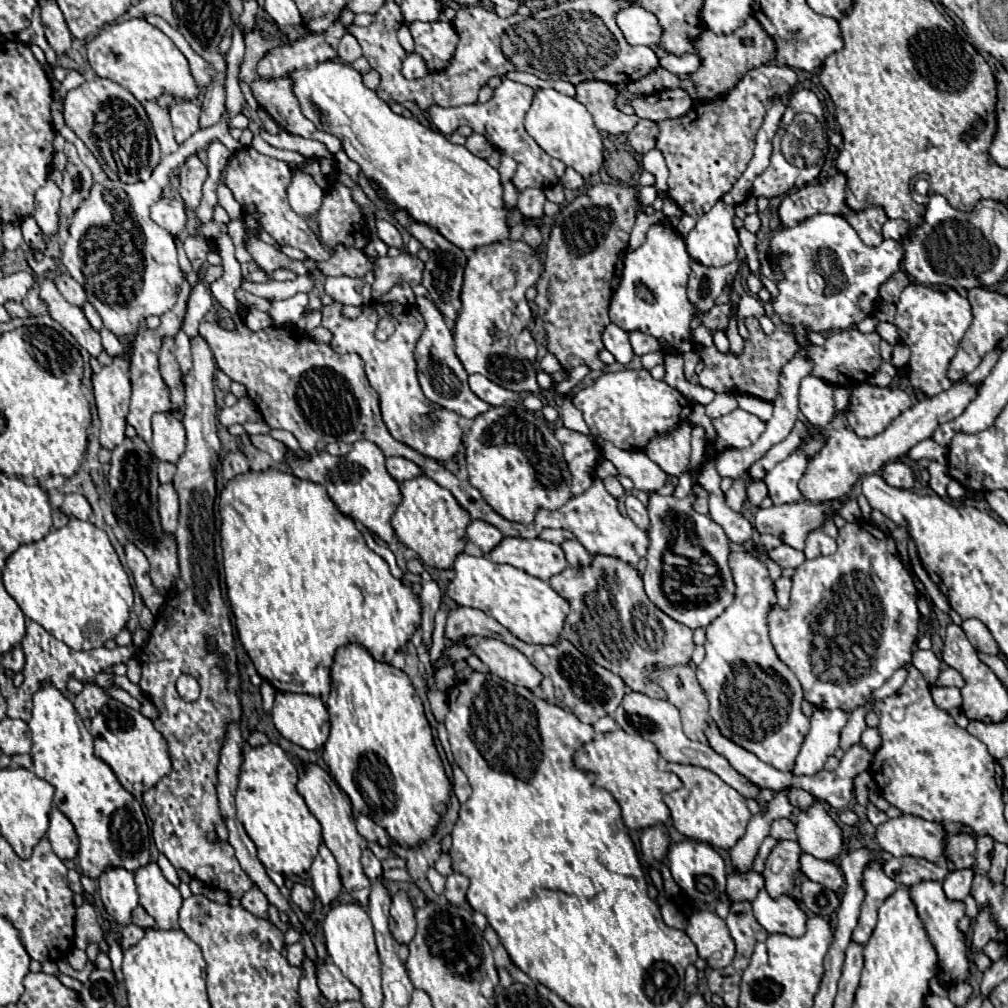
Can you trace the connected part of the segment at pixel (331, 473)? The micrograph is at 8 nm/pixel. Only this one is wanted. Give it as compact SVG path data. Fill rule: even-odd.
M360 440L352 444L352 450L346 456L330 456L328 452L320 452L316 456L296 456L290 448L286 450L286 468L290 474L294 474L300 480L310 480L320 486L324 486L336 504L336 508L352 518L362 522L372 534L376 534L380 540L390 542L394 538L394 530L390 526L390 518L400 504L402 496L398 490L398 482L386 472L384 466L384 454L382 450L368 442Z

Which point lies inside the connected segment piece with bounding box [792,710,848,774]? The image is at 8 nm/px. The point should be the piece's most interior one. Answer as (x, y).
(822, 740)

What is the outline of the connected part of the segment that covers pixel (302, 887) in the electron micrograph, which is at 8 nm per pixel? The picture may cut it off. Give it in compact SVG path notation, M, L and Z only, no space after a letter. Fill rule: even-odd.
M296 884L292 888L292 902L304 912L304 914L310 914L314 910L314 890L306 884Z

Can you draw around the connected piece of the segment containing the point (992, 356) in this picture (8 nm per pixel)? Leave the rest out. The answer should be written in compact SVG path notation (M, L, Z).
M998 348L996 350L992 350L992 352L988 352L984 358L982 358L982 362L978 364L978 368L974 370L974 372L970 372L970 376L966 376L966 380L970 380L970 382L982 382L988 374L990 374L990 370L994 368L994 364L996 364L996 360L998 360Z

